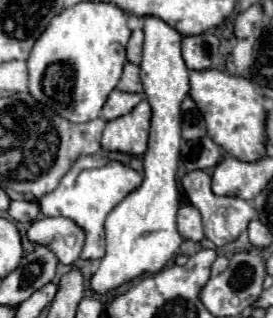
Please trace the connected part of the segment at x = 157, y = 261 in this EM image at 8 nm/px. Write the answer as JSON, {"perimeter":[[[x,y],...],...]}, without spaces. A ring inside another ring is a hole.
{"perimeter":[[[149,16],[143,20],[145,46],[141,62],[141,82],[153,110],[149,148],[143,154],[145,180],[107,216],[107,254],[91,278],[91,288],[99,294],[105,294],[145,272],[155,274],[163,270],[183,244],[183,236],[177,232],[175,214],[179,206],[177,160],[182,142],[181,104],[183,98],[189,94],[189,70],[181,58],[181,34],[159,18]]]}

